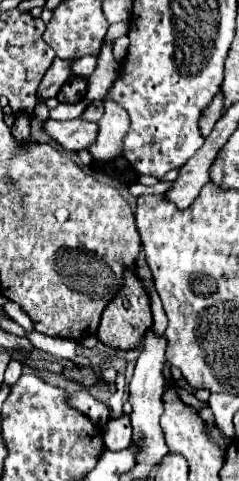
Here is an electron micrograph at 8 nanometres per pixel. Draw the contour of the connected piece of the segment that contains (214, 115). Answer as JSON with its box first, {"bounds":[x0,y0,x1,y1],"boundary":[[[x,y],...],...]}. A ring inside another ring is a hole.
{"bounds":[200,94,222,138],"boundary":[[[218,94],[218,96],[212,100],[212,106],[210,106],[208,110],[204,110],[204,114],[202,114],[202,118],[200,118],[200,132],[202,132],[204,138],[212,132],[216,120],[220,118],[220,114],[222,114],[220,110],[222,110],[222,94]]]}

